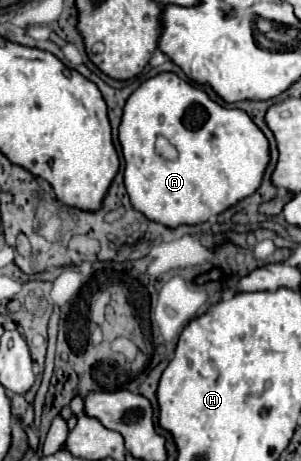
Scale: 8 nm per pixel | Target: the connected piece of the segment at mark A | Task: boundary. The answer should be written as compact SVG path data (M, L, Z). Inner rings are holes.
M160 73L144 81L126 101L118 139L124 155L124 185L134 209L144 213L150 221L166 227L198 225L214 215L234 207L238 201L250 197L262 183L264 171L270 163L270 145L260 127L240 109L222 107L214 103L200 87L180 79L174 73ZM164 135L176 149L178 159L166 161L156 155L156 137Z

